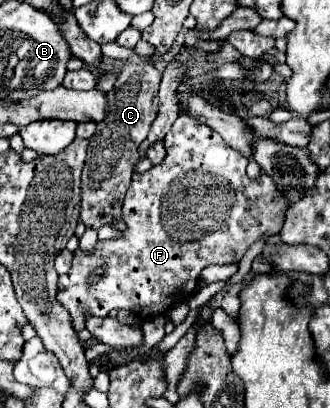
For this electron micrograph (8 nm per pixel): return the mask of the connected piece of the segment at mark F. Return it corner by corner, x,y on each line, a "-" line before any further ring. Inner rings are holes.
179,113
171,131
165,135
167,157
161,165
155,165
147,173
135,173
133,183
125,195
123,213
127,229
119,241
99,241
93,253
77,249
73,253
73,265
69,273
59,277
57,299
65,303
65,309
73,315
73,327
85,329
85,311
107,317
111,309
129,309
141,317
155,317
177,303
183,303
197,291
199,275
203,267
211,263
239,263
245,251
261,237
277,235
285,221
285,199
277,195
273,179
261,175
259,179
247,179
245,167
249,163
239,151
231,149
219,133
199,123
187,113
-
95,269
103,269
99,283
91,283
89,277

